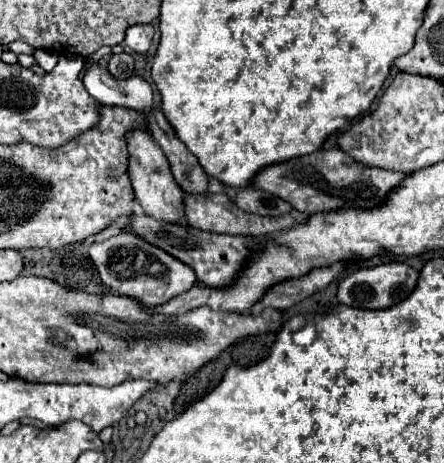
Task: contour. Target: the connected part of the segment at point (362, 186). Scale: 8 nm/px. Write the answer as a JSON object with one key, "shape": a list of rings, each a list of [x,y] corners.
{"shape":[[[321,149],[313,155],[265,167],[255,177],[253,187],[281,197],[297,211],[313,215],[337,209],[375,209],[385,203],[385,197],[405,179],[405,175],[407,173],[393,173],[391,169],[365,169],[365,165],[357,165],[357,161],[341,153],[341,149]]]}

